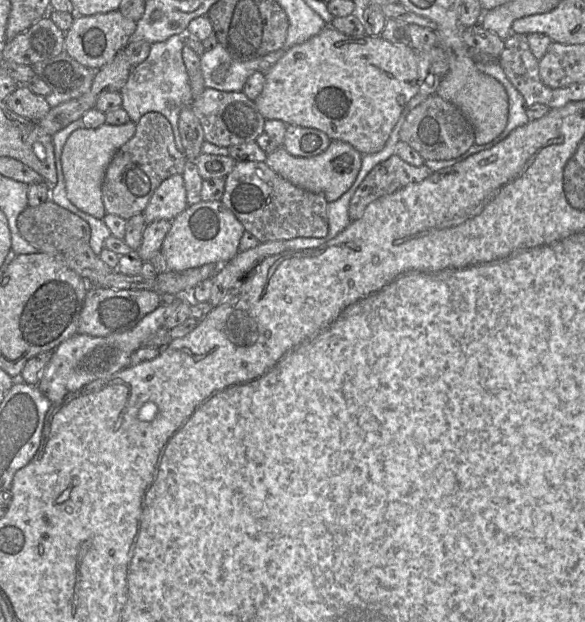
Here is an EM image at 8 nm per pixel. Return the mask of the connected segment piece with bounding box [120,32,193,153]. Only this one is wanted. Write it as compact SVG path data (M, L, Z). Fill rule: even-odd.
M186 33L172 35L165 41L151 44L148 57L132 68L127 82L120 90L121 107L127 111L130 120L137 123L148 112L163 114L172 126L176 146L182 153L184 153L184 149L178 128L179 116L181 109L184 106L190 106L193 102L189 76L182 57Z

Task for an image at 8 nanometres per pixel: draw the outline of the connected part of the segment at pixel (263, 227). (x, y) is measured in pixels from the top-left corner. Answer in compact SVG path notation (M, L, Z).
M237 161L233 170L225 177L225 190L220 201L237 217L245 231L253 234L261 243L297 237L321 238L328 234L328 202L324 195L293 185L274 172L265 162Z

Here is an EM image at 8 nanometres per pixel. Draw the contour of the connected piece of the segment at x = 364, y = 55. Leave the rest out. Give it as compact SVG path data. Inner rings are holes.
M327 25L317 35L285 51L265 73L263 90L254 103L266 120L318 129L331 140L349 143L367 155L383 149L401 113L417 93L417 52L410 45L394 44L381 36L353 38Z

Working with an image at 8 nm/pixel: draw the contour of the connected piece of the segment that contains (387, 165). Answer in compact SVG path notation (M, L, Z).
M392 155L376 165L355 191L349 205L351 221L360 218L373 201L407 185L419 183L433 173L426 165L416 167Z

